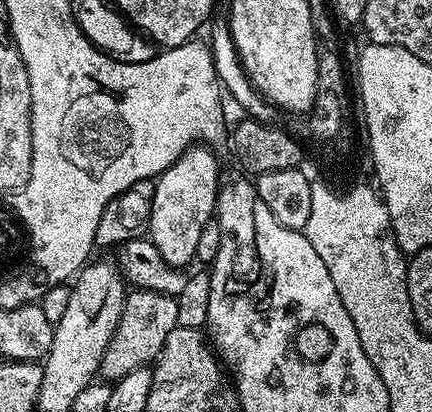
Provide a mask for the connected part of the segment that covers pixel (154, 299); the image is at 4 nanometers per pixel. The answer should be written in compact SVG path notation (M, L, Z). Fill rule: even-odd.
M147 289L127 292L120 323L116 323L116 331L112 331L112 339L108 339L108 348L104 350L104 359L100 359L98 377L113 383L124 379L128 371L149 366L162 350L164 339L168 339L170 332L177 328L176 297Z

